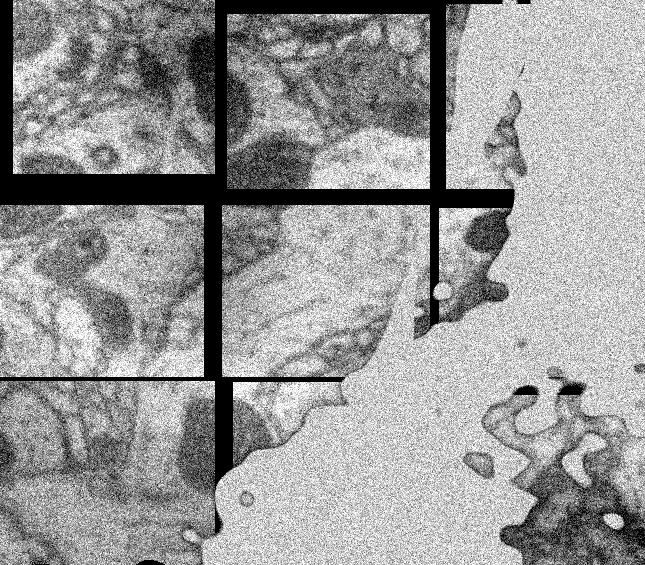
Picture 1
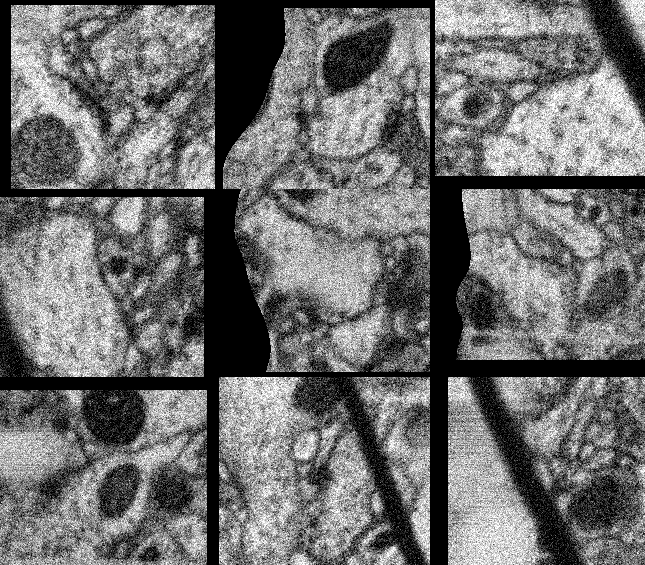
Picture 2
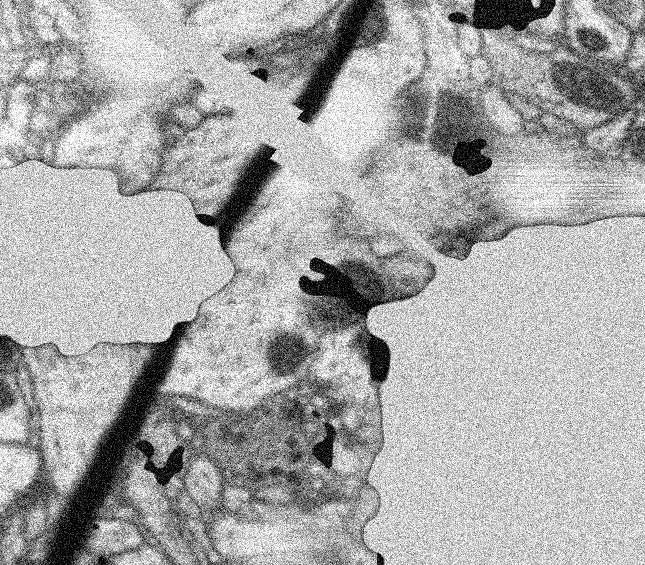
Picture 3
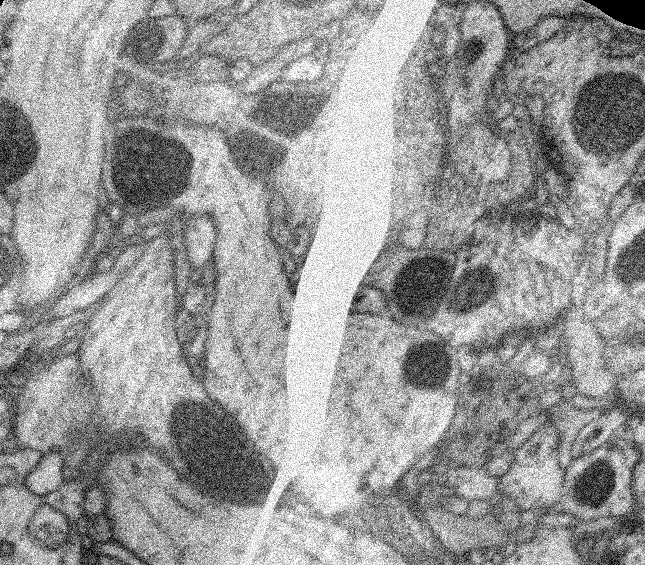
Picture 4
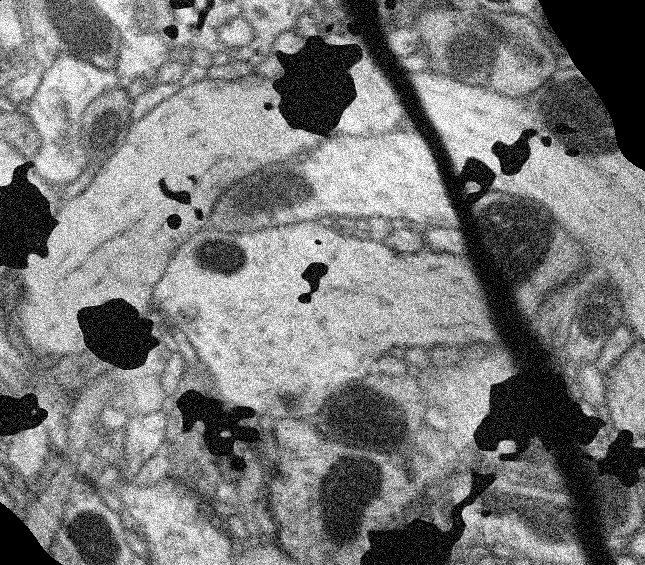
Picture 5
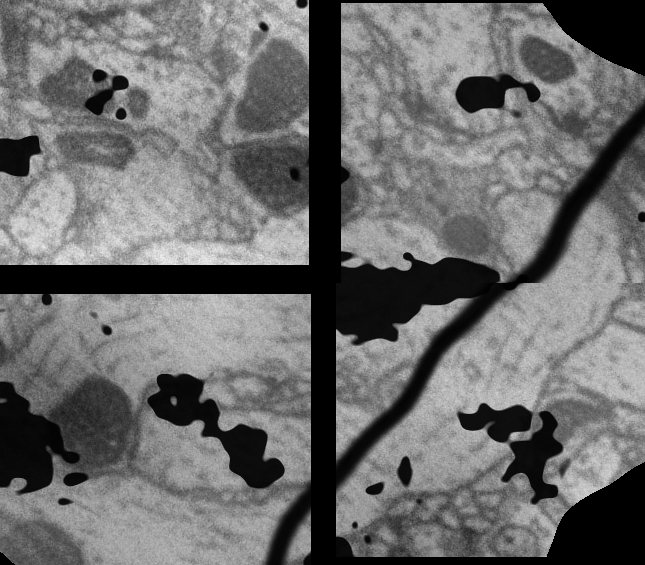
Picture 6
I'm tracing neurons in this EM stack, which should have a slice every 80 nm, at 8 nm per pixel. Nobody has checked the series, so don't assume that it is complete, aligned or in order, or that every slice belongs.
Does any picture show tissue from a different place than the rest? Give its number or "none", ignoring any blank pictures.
none

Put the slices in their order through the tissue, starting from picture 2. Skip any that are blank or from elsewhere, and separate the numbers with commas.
2, 4, 3, 5, 1, 6

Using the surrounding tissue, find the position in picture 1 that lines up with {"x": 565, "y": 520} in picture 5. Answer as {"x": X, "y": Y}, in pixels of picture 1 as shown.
{"x": 12, "y": 216}

